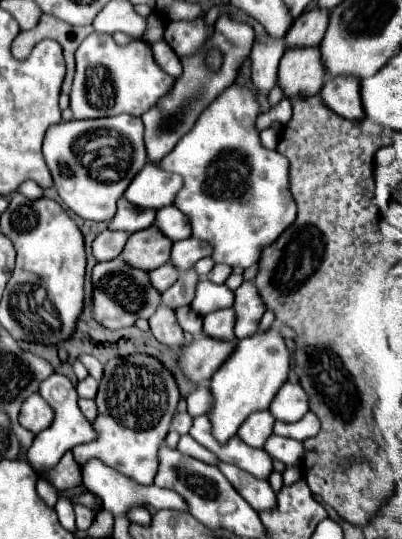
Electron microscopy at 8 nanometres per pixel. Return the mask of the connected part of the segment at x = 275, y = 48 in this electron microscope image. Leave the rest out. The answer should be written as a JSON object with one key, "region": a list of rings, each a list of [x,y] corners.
{"region":[[[270,34],[254,42],[250,64],[252,64],[252,84],[260,94],[268,94],[278,80],[278,64],[286,52],[284,38],[272,38]]]}

